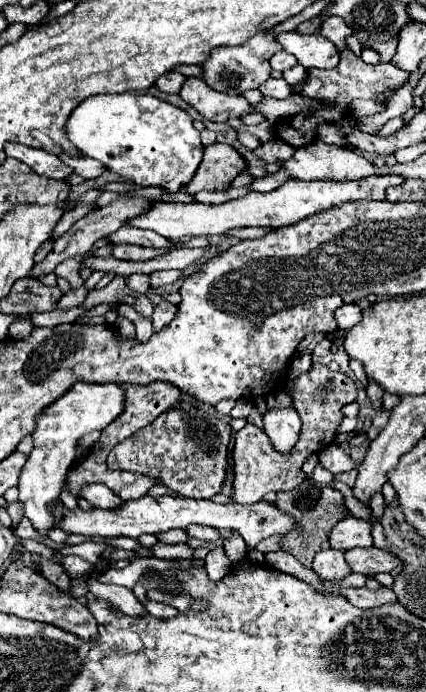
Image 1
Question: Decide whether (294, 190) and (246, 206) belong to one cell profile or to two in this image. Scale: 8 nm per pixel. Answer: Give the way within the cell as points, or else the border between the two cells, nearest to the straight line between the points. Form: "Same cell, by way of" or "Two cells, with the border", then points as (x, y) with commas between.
Same cell, by way of (270, 200)

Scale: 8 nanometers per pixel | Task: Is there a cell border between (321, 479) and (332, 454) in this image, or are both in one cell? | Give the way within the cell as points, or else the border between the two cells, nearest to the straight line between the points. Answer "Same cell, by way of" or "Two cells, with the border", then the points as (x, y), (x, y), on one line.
Two cells, with the border (320, 462), (327, 471), (330, 471), (335, 476)

